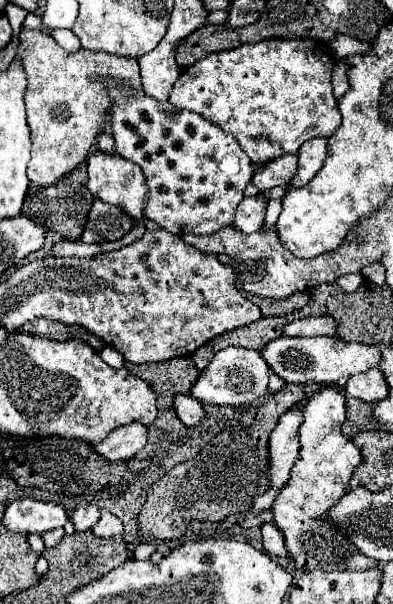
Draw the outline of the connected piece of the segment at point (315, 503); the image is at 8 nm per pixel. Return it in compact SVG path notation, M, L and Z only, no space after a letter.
M321 389L309 399L299 427L299 457L289 473L287 485L279 491L271 507L273 523L283 533L285 547L289 549L289 565L299 571L365 571L377 567L377 561L359 553L359 549L335 529L333 521L321 521L321 517L343 497L353 471L363 461L363 453L341 433L343 421L345 397L335 389Z

